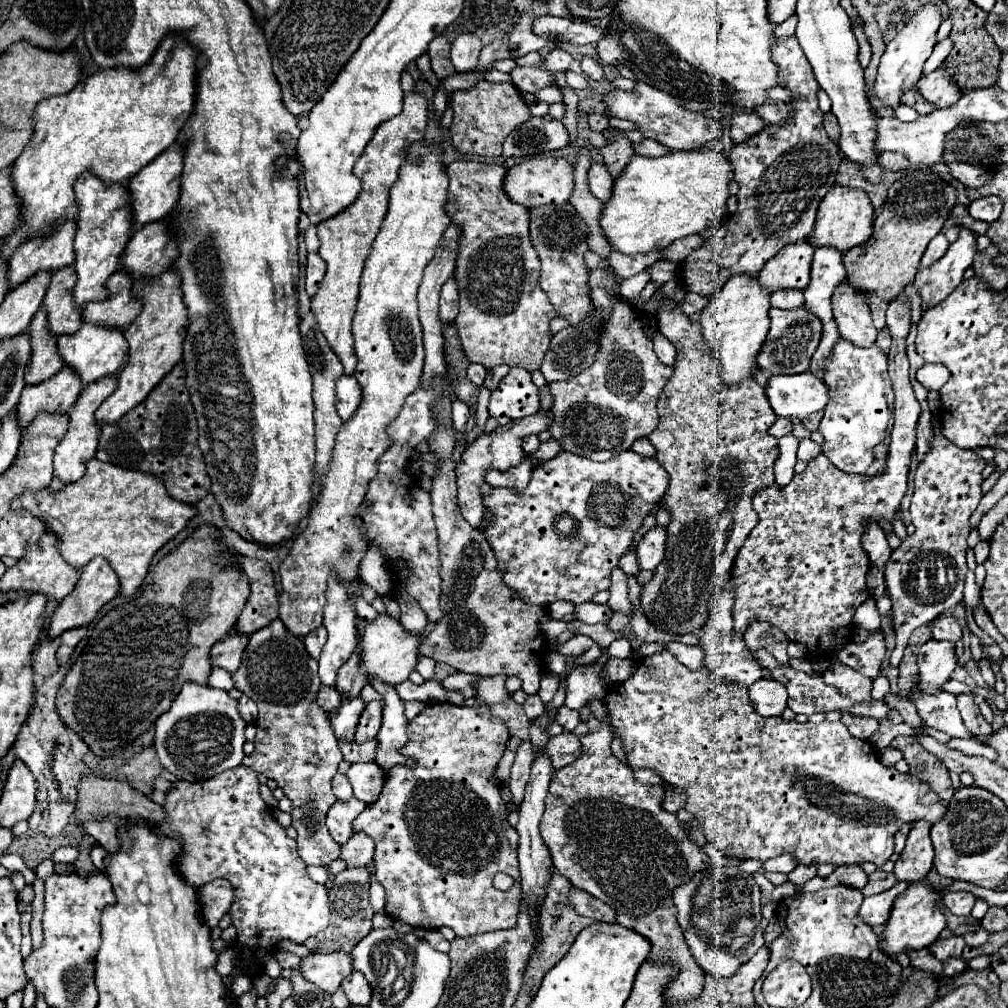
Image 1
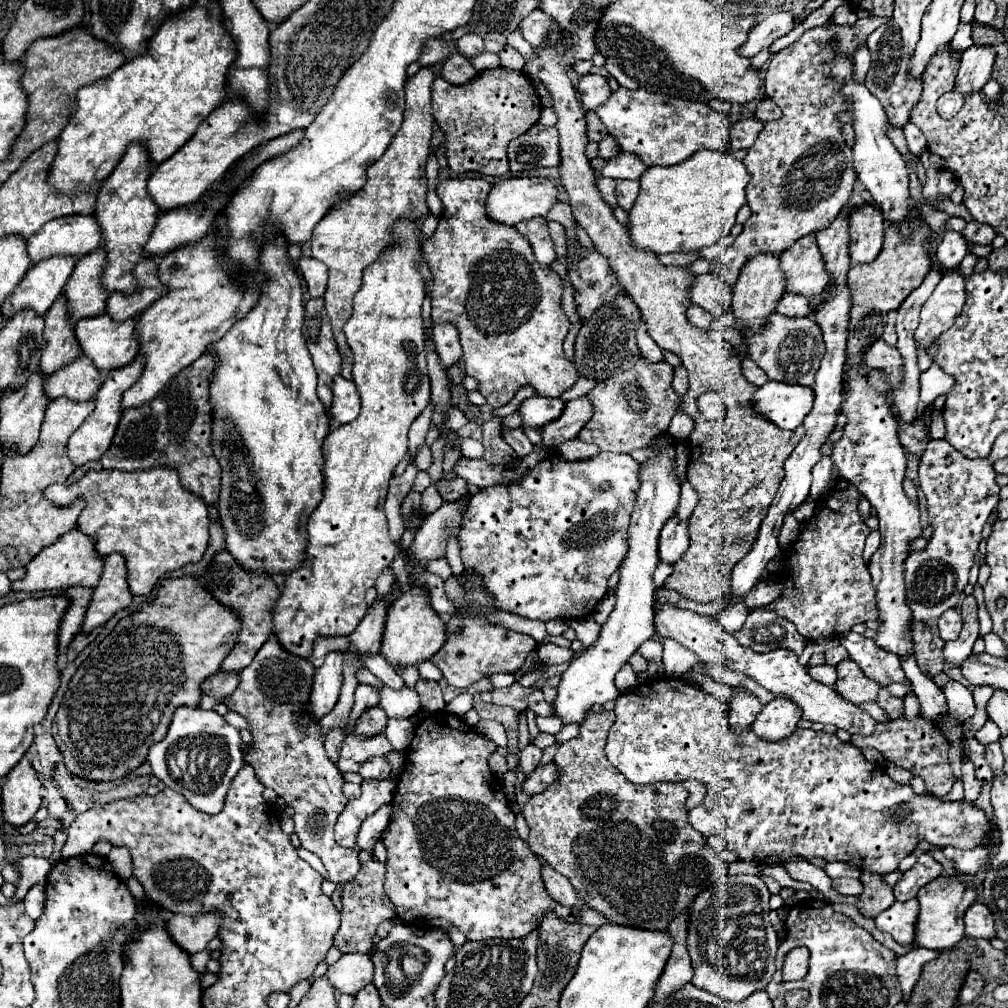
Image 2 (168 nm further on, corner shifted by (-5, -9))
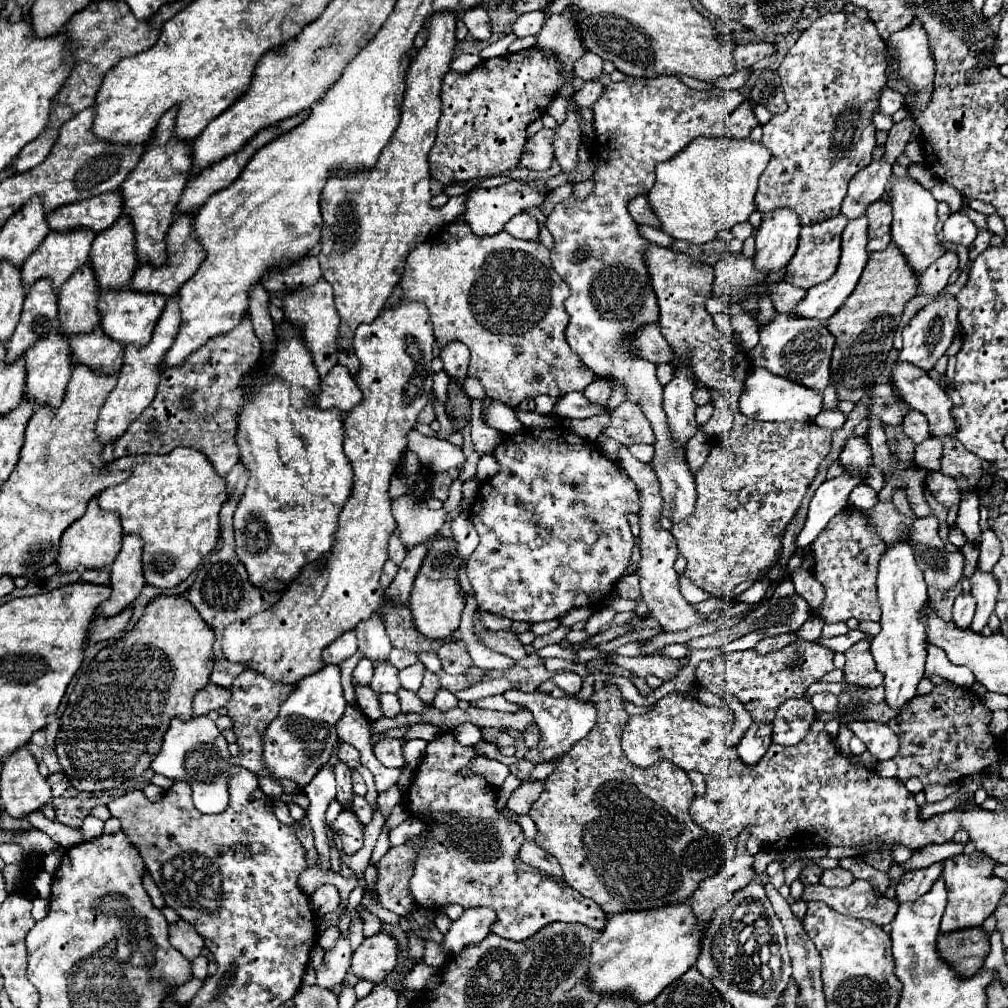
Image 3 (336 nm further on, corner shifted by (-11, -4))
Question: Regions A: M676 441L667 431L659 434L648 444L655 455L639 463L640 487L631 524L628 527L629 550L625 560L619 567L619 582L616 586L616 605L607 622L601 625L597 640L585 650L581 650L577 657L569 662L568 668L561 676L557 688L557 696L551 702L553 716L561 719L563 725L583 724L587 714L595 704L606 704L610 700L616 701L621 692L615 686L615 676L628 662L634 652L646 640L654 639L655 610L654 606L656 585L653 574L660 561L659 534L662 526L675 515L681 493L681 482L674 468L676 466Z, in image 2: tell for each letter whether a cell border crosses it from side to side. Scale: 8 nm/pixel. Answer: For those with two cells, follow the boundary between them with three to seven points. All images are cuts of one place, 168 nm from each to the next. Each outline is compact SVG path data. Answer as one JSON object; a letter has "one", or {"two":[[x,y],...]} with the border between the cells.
{"A":"one"}

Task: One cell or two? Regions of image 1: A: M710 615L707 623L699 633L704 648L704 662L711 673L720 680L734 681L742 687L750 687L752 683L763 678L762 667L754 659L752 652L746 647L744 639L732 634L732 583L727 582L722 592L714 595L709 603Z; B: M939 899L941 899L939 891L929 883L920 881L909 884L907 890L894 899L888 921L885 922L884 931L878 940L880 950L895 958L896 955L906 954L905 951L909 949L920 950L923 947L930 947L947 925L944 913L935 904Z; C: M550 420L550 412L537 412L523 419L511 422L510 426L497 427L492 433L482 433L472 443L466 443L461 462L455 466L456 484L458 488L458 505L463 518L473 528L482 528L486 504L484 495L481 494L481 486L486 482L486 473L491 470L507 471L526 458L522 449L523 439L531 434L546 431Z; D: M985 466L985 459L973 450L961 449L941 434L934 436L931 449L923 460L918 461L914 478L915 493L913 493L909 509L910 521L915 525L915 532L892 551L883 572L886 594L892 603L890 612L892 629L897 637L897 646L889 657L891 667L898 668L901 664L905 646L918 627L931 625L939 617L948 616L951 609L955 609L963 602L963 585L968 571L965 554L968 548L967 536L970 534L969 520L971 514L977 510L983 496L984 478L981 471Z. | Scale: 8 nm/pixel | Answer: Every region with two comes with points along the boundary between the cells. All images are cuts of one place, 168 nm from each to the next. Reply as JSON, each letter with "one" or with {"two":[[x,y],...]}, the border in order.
{"A":"one","B":"one","C":"one","D":"one"}

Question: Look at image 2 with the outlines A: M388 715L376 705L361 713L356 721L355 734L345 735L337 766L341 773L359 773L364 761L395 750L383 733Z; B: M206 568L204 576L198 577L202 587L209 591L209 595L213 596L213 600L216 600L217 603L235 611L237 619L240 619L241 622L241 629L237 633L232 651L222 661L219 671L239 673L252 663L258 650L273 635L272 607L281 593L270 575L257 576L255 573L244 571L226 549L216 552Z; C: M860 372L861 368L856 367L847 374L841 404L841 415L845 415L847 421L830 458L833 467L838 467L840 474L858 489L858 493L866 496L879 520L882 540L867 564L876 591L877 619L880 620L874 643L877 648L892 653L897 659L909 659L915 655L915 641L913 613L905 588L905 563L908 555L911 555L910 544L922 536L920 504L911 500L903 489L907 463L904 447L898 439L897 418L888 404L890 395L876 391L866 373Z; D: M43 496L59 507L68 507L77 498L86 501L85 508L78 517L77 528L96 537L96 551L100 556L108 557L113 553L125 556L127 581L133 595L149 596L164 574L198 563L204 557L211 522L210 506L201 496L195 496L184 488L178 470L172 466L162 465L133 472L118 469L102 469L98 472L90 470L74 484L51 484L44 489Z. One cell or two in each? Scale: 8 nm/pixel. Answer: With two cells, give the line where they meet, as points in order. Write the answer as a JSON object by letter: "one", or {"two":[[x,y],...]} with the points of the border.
{"A":{"two":[[355,733],[365,736],[373,735],[377,732],[382,733]]},"B":"one","C":"one","D":"one"}

